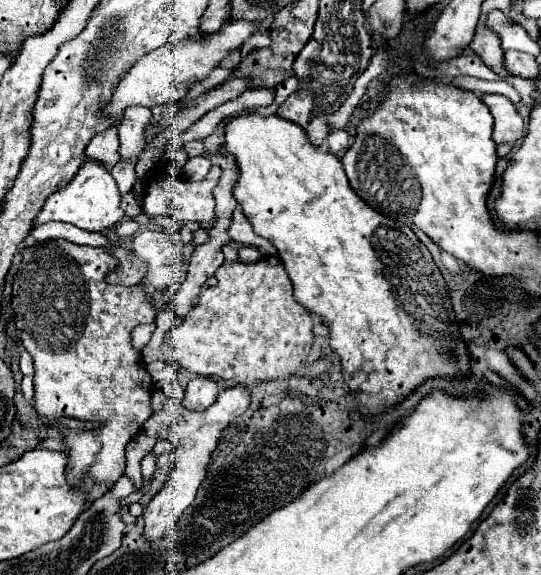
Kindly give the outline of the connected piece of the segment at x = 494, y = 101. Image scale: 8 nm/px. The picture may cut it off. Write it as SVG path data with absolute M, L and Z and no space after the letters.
M482 95L494 117L494 143L514 143L524 135L524 123L516 107L504 95Z

